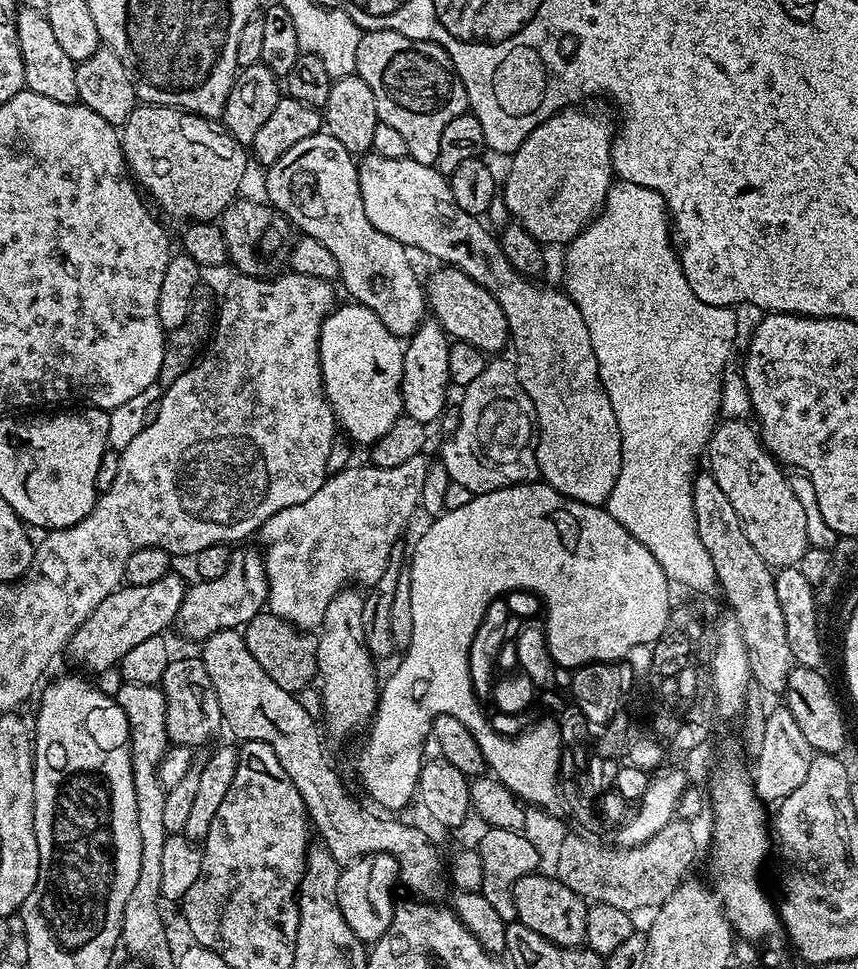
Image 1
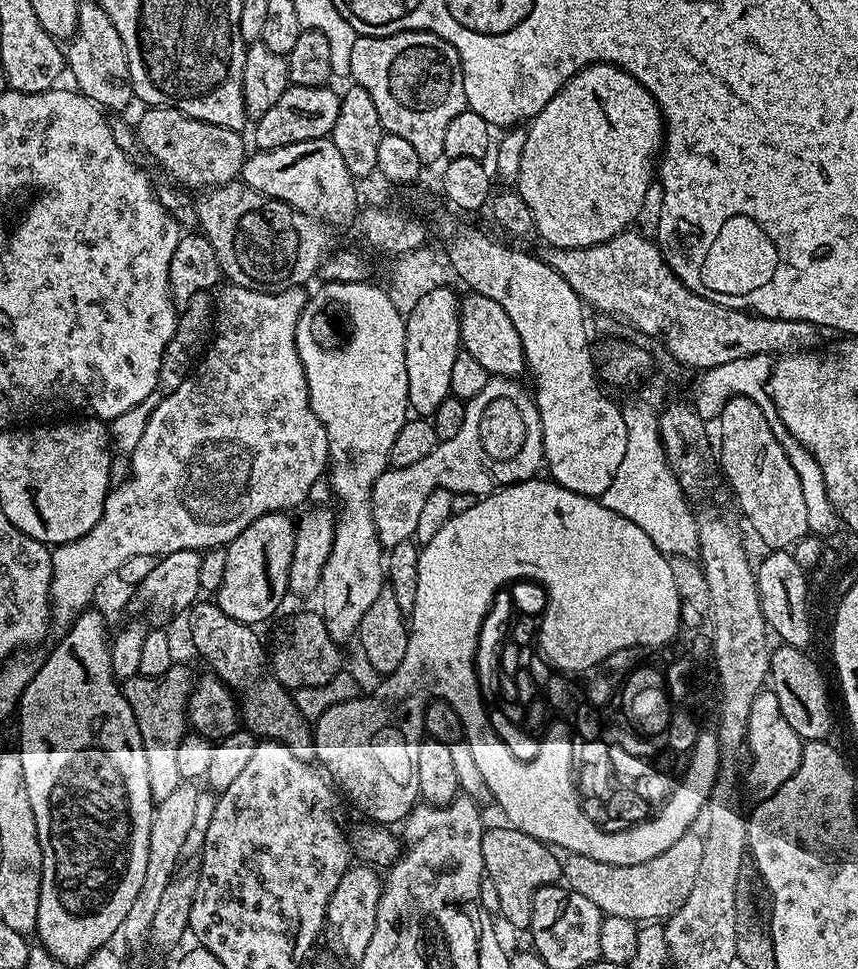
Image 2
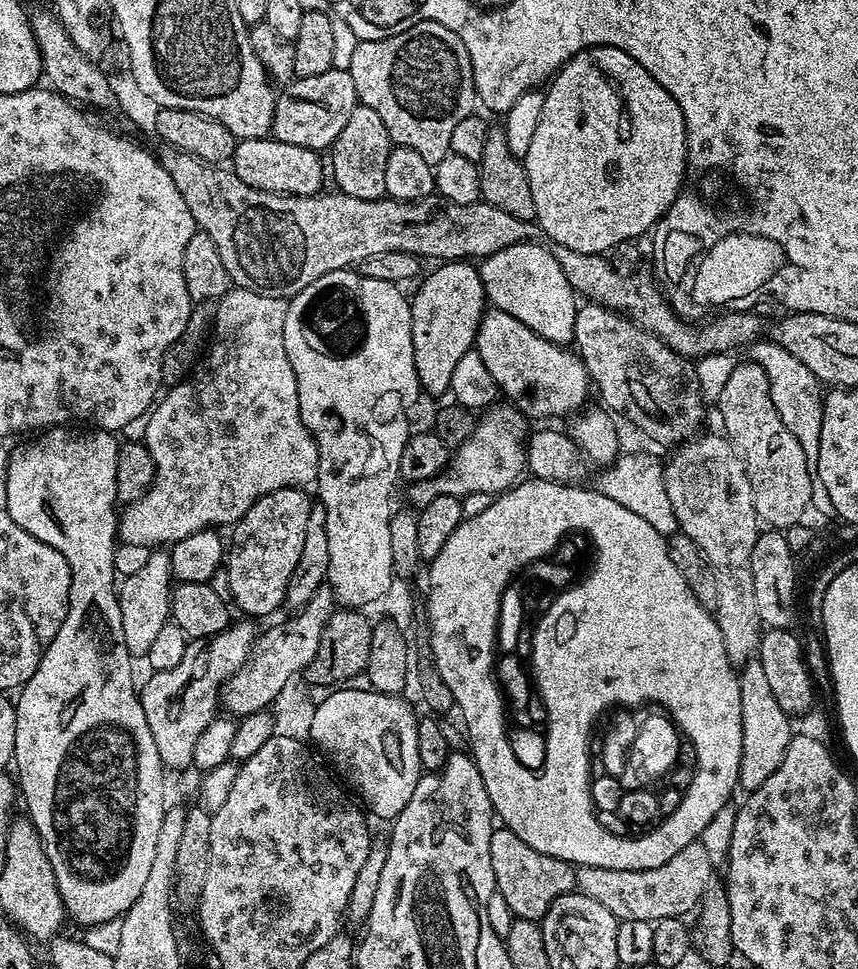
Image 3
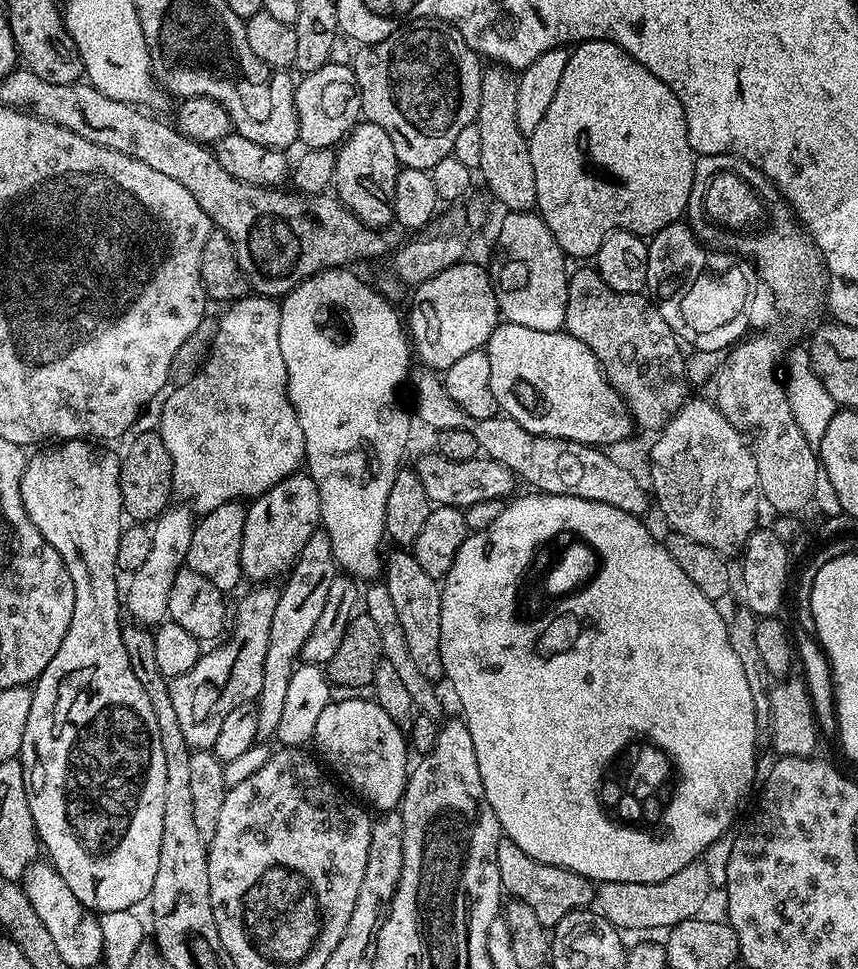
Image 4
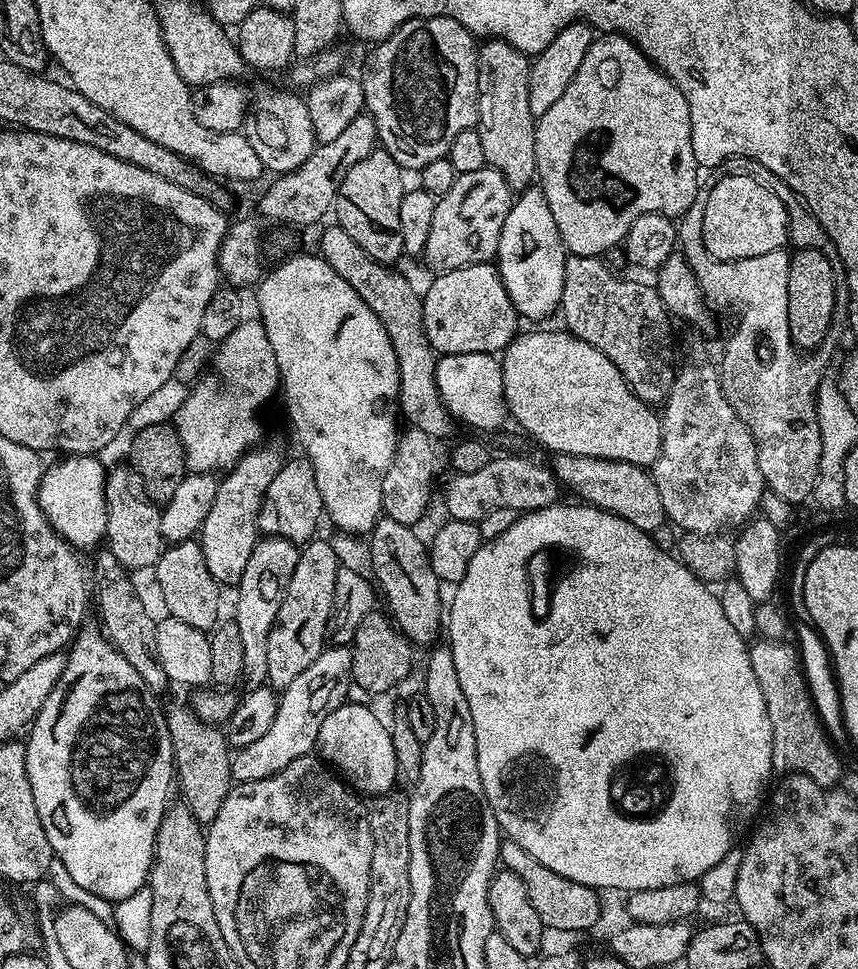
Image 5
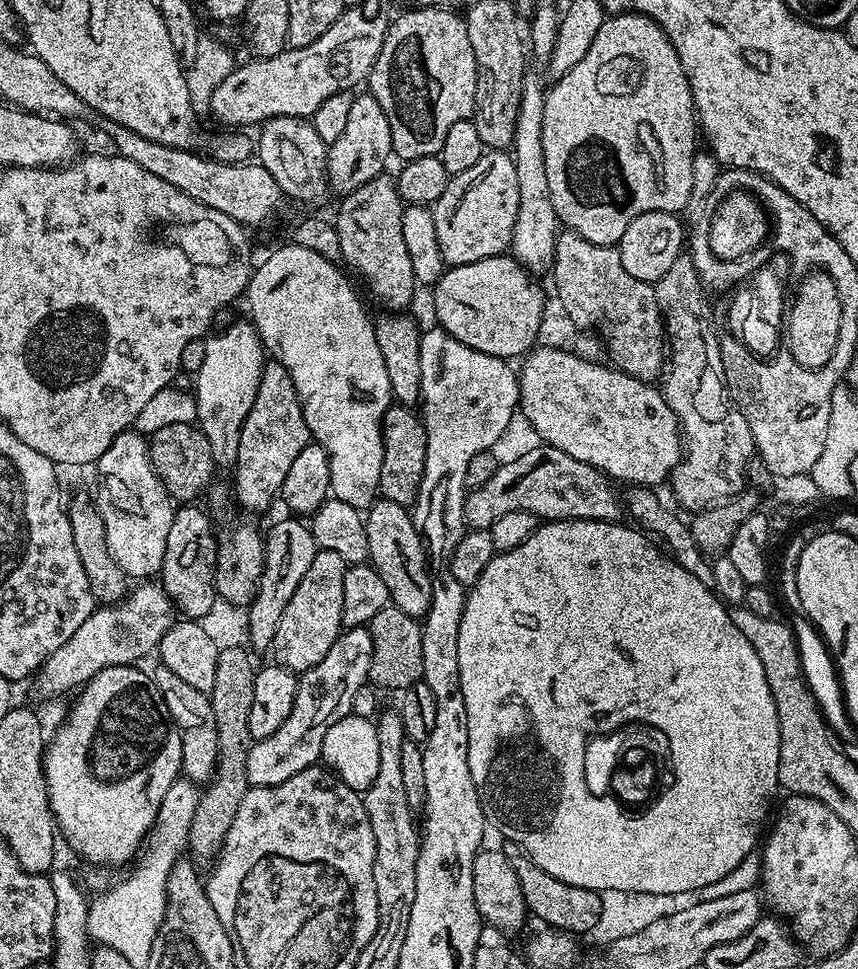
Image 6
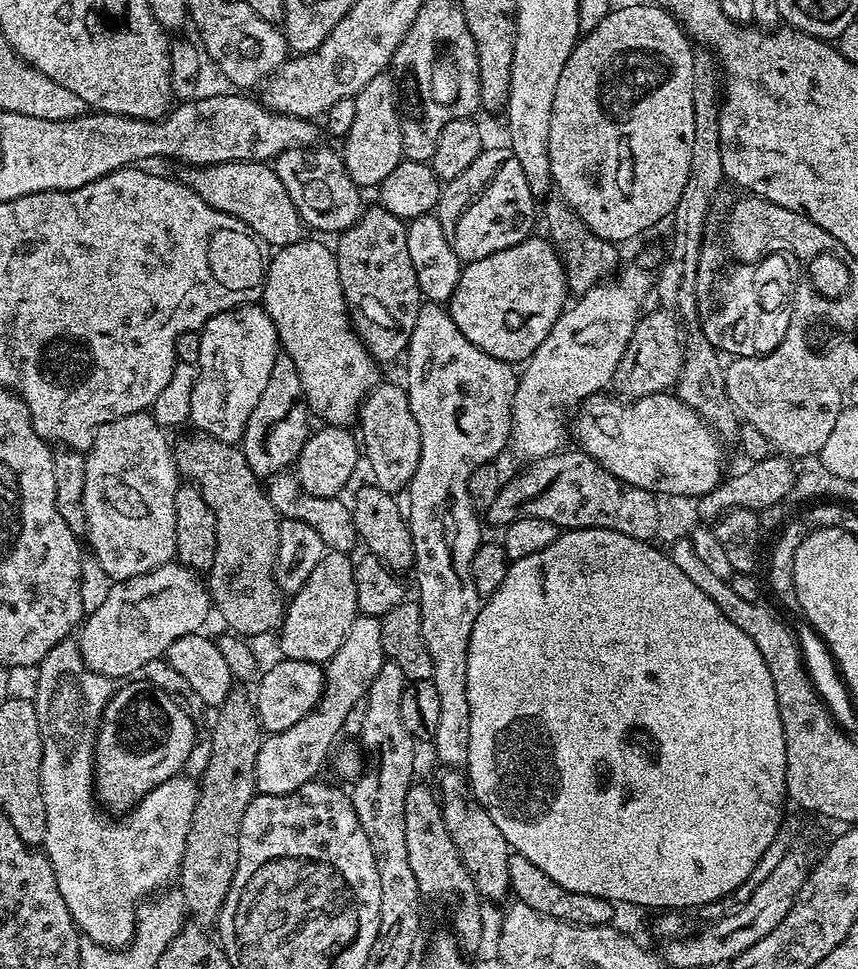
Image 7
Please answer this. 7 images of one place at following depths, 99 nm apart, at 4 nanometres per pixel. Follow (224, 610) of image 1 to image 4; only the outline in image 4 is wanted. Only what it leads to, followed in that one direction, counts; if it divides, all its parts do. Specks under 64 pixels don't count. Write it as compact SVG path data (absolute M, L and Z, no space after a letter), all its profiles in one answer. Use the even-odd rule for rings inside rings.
M301 470L282 478L270 490L255 497L246 508L246 526L242 534L242 570L252 582L268 582L272 576L283 577L296 563L298 554L310 534L318 530L320 524L320 499L318 486L307 471Z

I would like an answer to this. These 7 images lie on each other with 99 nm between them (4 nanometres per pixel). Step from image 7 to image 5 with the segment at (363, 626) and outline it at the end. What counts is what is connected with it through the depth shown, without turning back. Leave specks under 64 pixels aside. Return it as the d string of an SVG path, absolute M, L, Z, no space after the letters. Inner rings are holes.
M343 645L327 647L323 654L290 682L290 686L281 691L278 713L274 716L274 725L270 730L256 742L235 751L232 757L233 777L238 782L268 778L294 762L295 758L309 755L316 748L325 714L347 699L351 677L351 649Z

